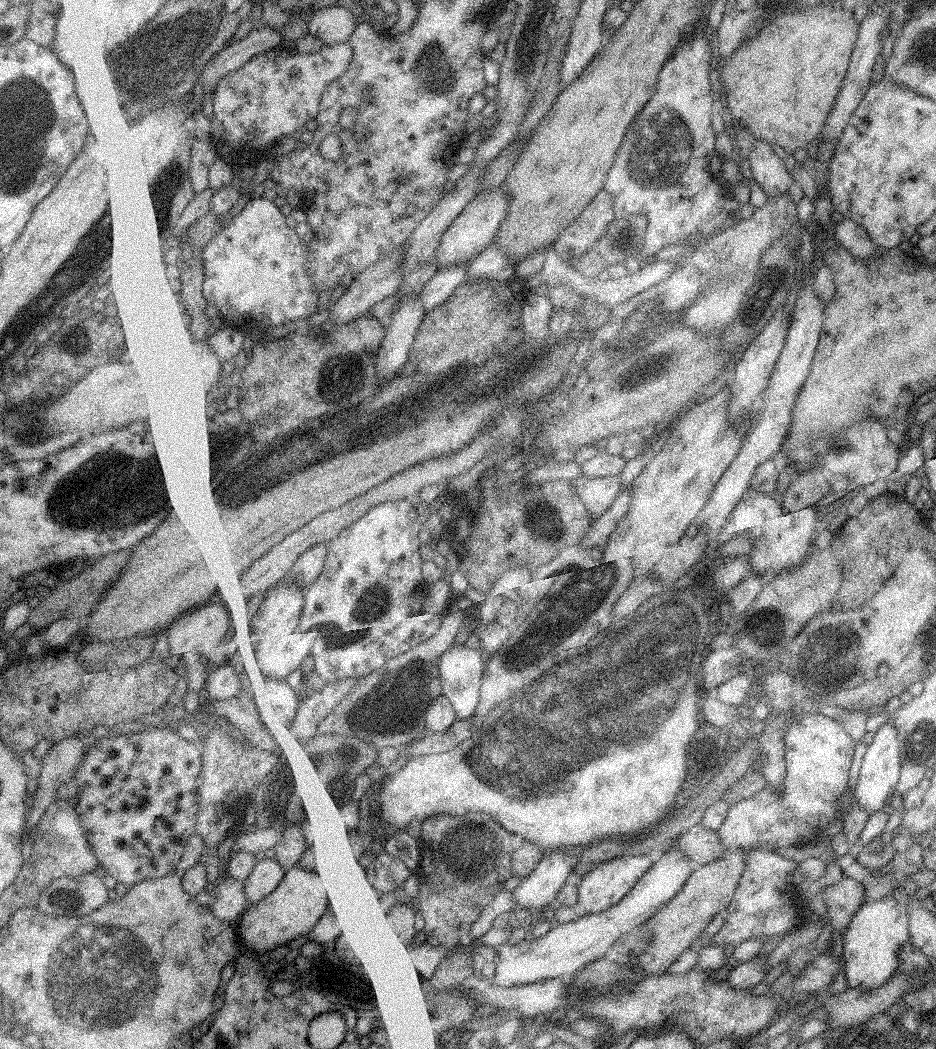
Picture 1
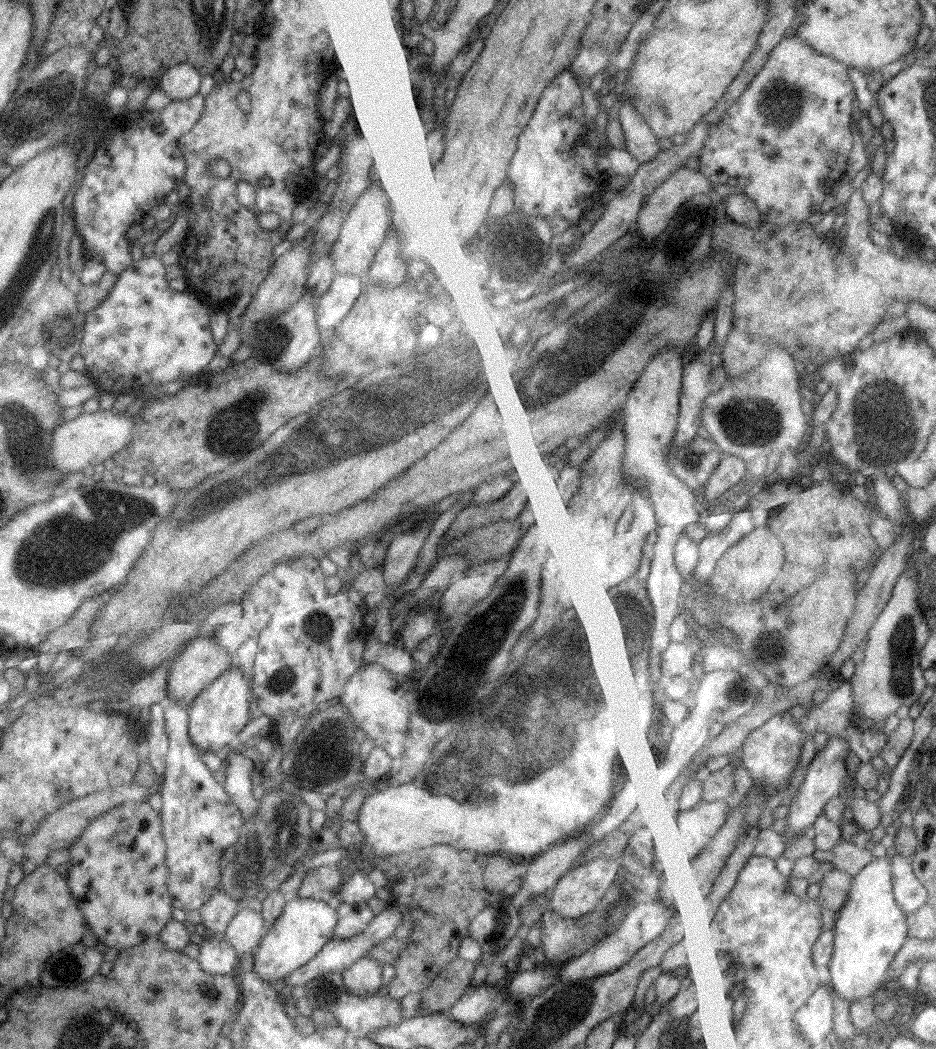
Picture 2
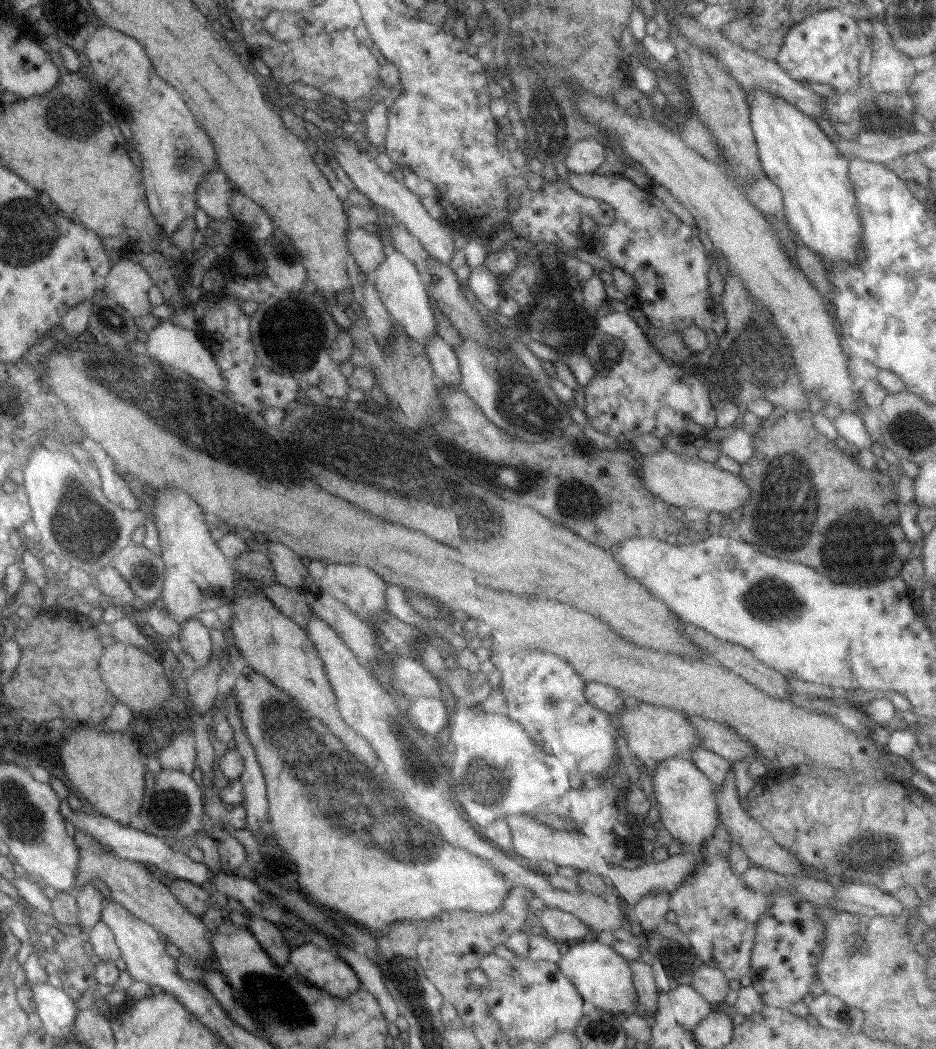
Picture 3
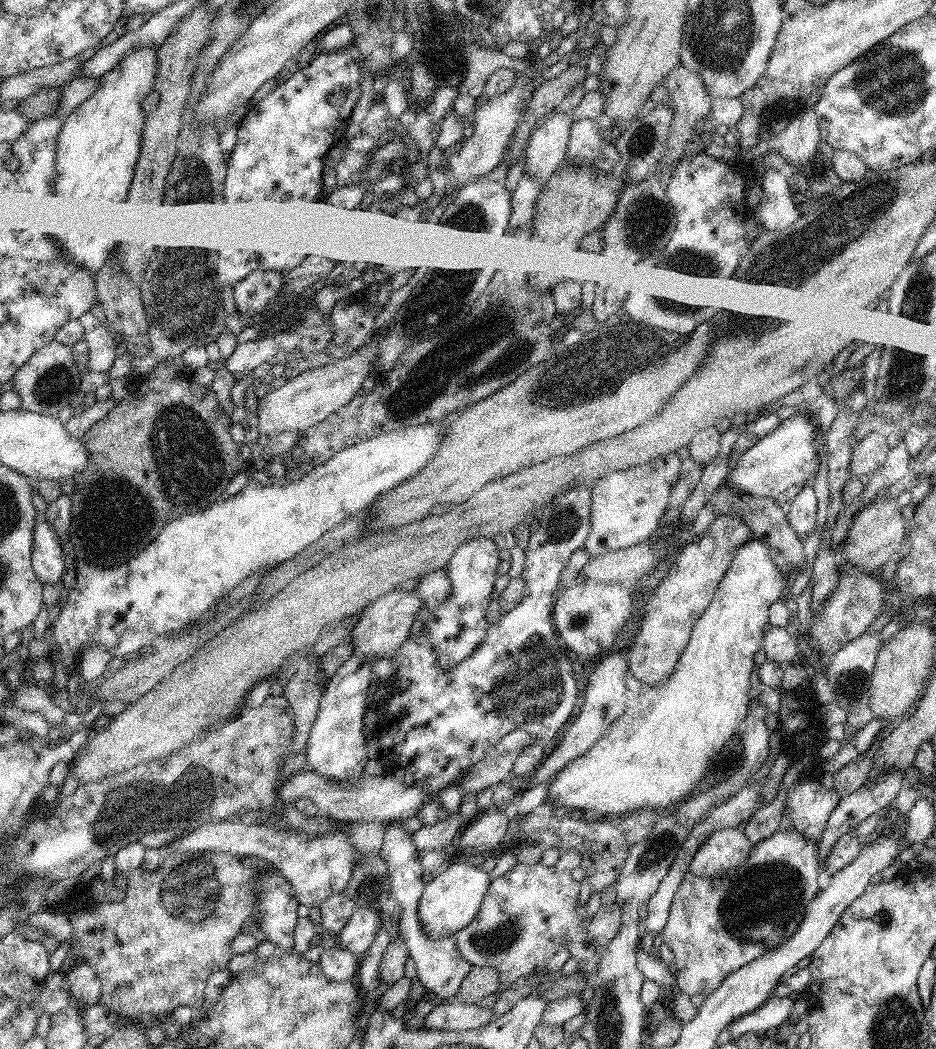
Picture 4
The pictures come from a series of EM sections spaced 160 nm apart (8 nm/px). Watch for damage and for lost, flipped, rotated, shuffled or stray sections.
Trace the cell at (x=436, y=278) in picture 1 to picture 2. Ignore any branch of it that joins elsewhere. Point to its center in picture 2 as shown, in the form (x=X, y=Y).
(x=345, y=291)

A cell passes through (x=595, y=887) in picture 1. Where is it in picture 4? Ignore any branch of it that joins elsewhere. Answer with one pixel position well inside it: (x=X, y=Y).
(x=724, y=851)

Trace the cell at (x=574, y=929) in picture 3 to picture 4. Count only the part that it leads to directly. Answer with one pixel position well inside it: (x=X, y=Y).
(x=483, y=835)

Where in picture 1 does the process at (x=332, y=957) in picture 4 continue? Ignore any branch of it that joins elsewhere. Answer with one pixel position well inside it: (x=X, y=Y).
(x=228, y=901)

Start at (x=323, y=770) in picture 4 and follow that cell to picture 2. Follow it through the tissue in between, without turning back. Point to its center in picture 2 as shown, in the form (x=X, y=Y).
(x=222, y=712)

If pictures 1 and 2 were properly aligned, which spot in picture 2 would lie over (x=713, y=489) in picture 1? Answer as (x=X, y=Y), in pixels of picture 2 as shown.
(x=638, y=488)

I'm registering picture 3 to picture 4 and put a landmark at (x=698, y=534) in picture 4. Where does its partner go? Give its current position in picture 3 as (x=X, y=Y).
(x=300, y=639)

